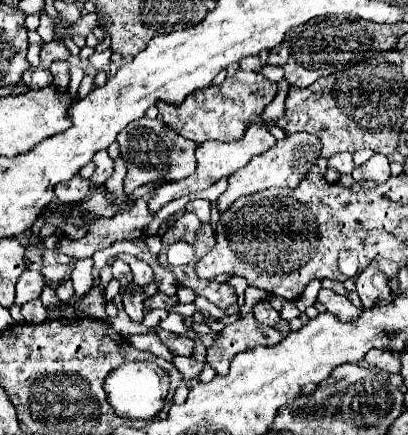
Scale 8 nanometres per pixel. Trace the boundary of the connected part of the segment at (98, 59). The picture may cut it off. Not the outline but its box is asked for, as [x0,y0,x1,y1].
[89,48,111,70]

